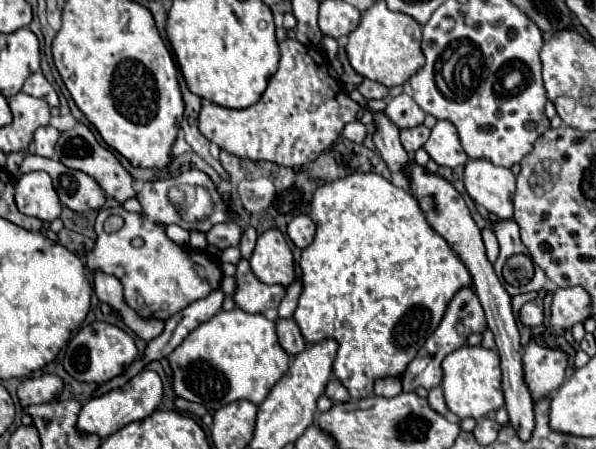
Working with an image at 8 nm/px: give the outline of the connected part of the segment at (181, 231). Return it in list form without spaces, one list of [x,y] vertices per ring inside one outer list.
[[[169,226],[169,228],[167,228],[167,236],[169,236],[173,242],[181,244],[181,246],[189,244],[189,230],[185,230],[185,228],[181,228],[181,226]]]

